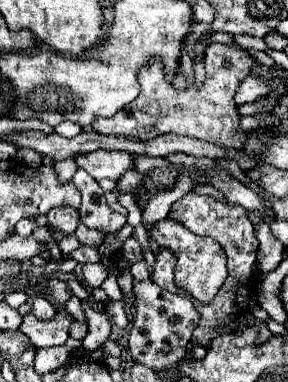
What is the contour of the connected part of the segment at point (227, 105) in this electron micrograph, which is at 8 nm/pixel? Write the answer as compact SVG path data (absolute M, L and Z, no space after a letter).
M209 44L205 70L207 80L203 88L189 88L185 92L175 90L163 72L163 64L159 58L153 58L139 72L141 94L137 100L121 108L113 118L95 118L93 130L99 134L113 134L113 136L131 136L137 140L151 140L163 134L181 134L199 138L211 144L219 144L223 148L243 150L247 142L247 132L239 130L239 108L235 104L237 86L251 74L253 56L245 52L241 46L227 46L227 44Z

